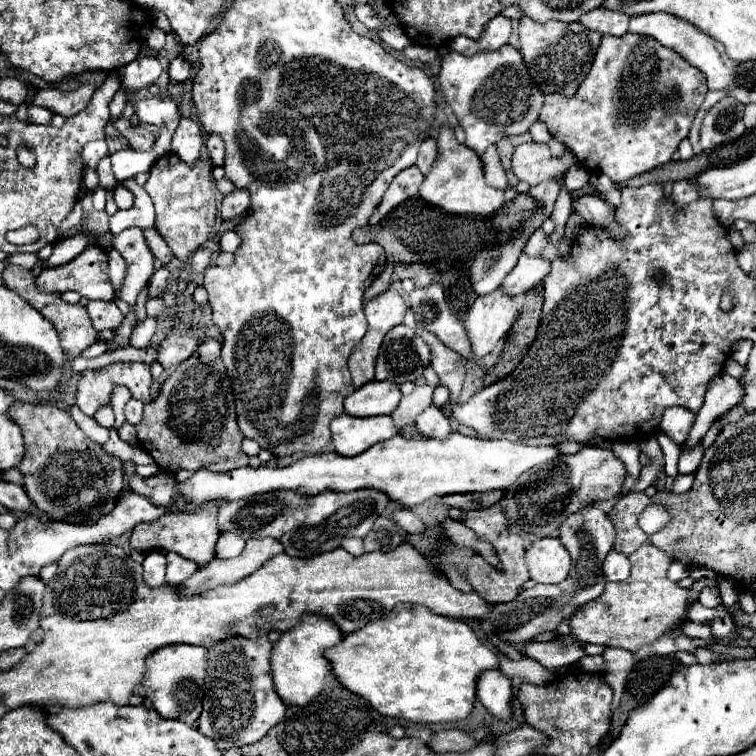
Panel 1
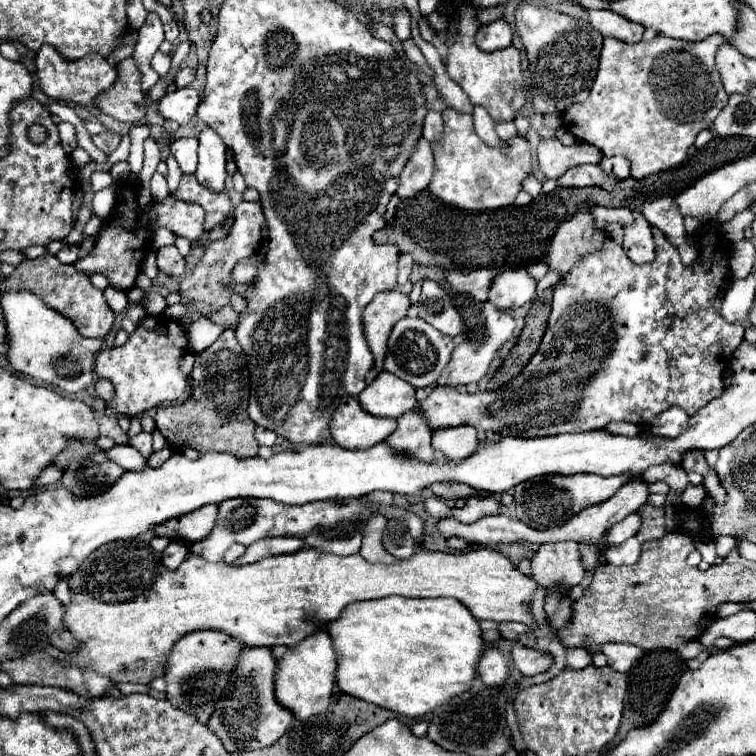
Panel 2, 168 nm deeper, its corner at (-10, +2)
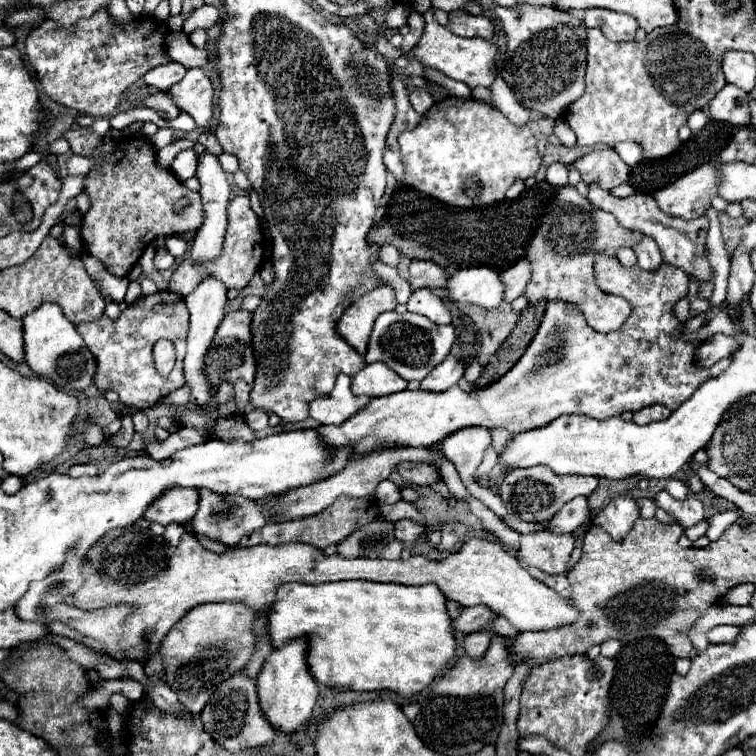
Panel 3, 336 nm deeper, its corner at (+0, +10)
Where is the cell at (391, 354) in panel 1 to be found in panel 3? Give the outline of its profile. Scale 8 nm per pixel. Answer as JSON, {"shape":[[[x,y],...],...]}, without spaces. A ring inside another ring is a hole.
{"shape":[[[384,312],[376,318],[364,360],[384,362],[404,380],[424,380],[424,376],[448,356],[454,340],[456,340],[454,326],[438,326],[426,316],[414,312],[404,314]]]}

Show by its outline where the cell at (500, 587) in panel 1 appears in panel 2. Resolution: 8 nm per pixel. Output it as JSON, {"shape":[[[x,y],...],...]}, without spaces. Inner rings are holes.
{"shape":[[[468,498],[466,500],[466,506],[464,508],[452,508],[452,516],[458,520],[458,522],[476,522],[484,516],[498,516],[502,514],[500,502],[496,498]]]}

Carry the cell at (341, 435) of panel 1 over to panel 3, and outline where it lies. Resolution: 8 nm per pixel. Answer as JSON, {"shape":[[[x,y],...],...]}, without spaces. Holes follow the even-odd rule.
{"shape":[[[340,374],[328,396],[318,396],[310,402],[310,416],[320,424],[342,424],[368,404],[368,396],[354,396],[348,386],[348,376]]]}

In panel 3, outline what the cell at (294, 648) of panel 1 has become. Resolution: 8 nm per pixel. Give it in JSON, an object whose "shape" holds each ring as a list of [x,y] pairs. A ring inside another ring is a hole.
{"shape":[[[298,638],[284,644],[280,650],[272,650],[272,654],[266,658],[256,678],[256,688],[258,688],[260,708],[266,720],[284,734],[296,732],[296,728],[302,726],[312,716],[318,698],[318,684],[310,676],[306,664],[306,640]]]}

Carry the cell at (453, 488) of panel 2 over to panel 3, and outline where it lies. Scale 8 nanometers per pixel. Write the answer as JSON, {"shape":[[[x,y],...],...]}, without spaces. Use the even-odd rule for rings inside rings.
{"shape":[[[402,462],[396,468],[406,484],[414,486],[430,486],[432,482],[438,482],[438,472],[430,464],[418,464],[418,462]]]}

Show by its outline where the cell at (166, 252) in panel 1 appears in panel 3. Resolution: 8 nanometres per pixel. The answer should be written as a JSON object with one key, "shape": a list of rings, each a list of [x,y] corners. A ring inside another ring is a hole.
{"shape":[[[158,248],[158,250],[156,250],[154,264],[156,264],[158,270],[168,270],[168,268],[174,266],[174,262],[176,262],[176,258],[174,258],[166,248]]]}

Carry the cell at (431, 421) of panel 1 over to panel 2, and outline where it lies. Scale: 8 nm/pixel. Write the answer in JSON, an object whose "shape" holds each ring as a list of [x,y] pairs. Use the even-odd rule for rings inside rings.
{"shape":[[[472,426],[436,428],[432,432],[432,448],[450,460],[464,460],[478,448],[478,436]]]}

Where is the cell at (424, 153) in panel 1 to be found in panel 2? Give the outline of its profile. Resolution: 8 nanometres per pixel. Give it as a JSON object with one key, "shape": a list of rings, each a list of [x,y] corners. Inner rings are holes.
{"shape":[[[428,112],[426,120],[424,120],[424,132],[422,136],[428,140],[428,144],[438,144],[438,140],[442,138],[442,116],[438,112]]]}

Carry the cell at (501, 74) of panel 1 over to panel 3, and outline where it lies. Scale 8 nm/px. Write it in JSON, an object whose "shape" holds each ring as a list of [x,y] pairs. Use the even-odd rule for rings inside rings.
{"shape":[[[428,10],[424,14],[426,26],[424,26],[424,34],[420,36],[418,44],[414,46],[414,56],[416,60],[424,66],[424,68],[432,68],[438,70],[442,74],[446,74],[452,80],[460,80],[464,84],[468,84],[470,88],[476,86],[490,86],[494,82],[494,74],[492,74],[492,64],[500,58],[498,48],[490,42],[490,40],[480,40],[480,38],[462,38],[452,34],[446,26],[440,26],[432,14],[432,10]]]}

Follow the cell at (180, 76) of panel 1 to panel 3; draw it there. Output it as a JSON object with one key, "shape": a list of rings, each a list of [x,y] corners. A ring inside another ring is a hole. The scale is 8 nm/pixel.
{"shape":[[[170,62],[164,66],[156,66],[152,70],[148,70],[144,74],[144,84],[146,86],[154,86],[158,90],[168,90],[172,88],[176,82],[180,82],[184,78],[186,68],[178,62]]]}

